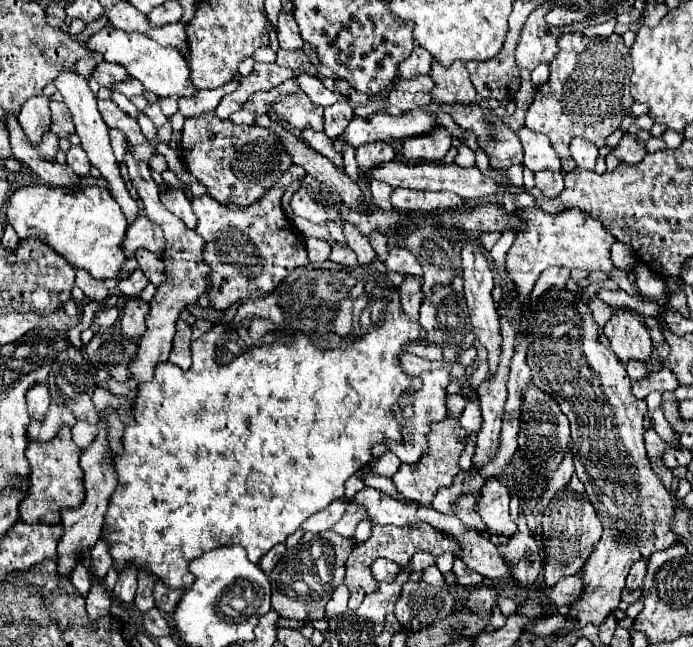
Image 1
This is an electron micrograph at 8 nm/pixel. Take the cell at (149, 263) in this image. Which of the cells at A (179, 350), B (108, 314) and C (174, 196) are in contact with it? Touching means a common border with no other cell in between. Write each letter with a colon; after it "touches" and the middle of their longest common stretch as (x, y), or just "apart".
A: apart
B: apart
C: apart

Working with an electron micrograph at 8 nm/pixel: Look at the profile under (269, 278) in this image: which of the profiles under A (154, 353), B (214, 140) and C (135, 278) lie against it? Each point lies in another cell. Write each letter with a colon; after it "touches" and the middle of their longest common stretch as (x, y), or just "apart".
A: touches (204, 259)
B: touches (268, 189)
C: apart

